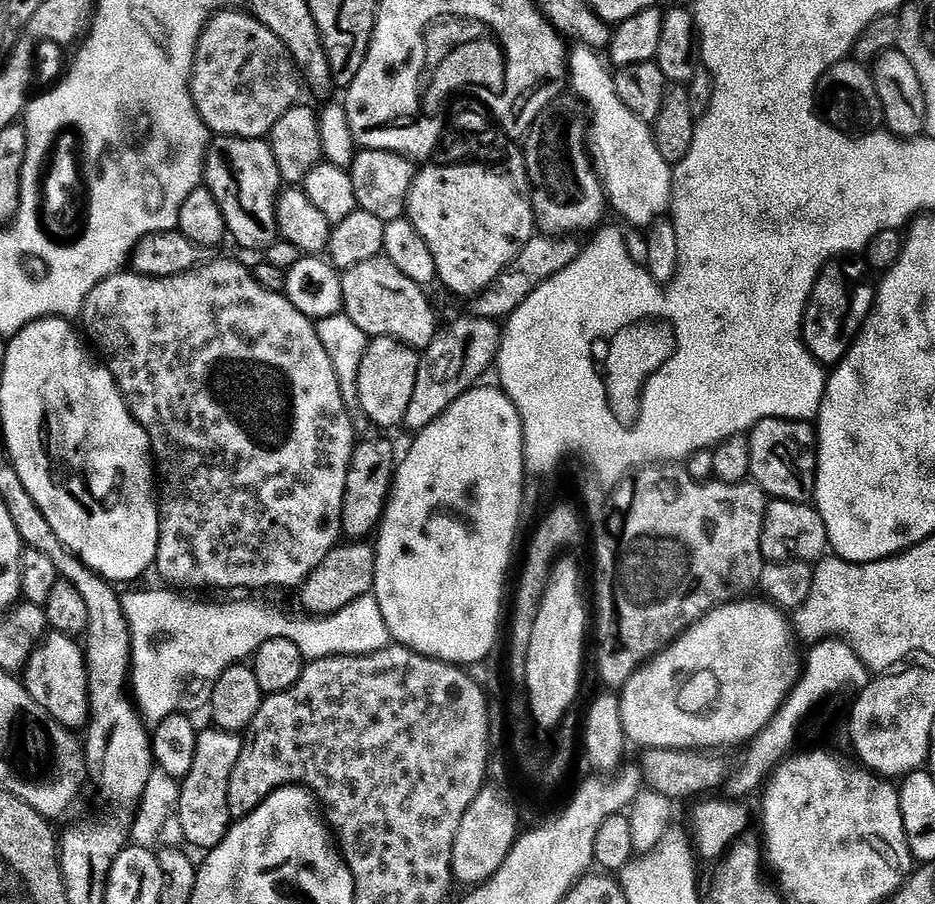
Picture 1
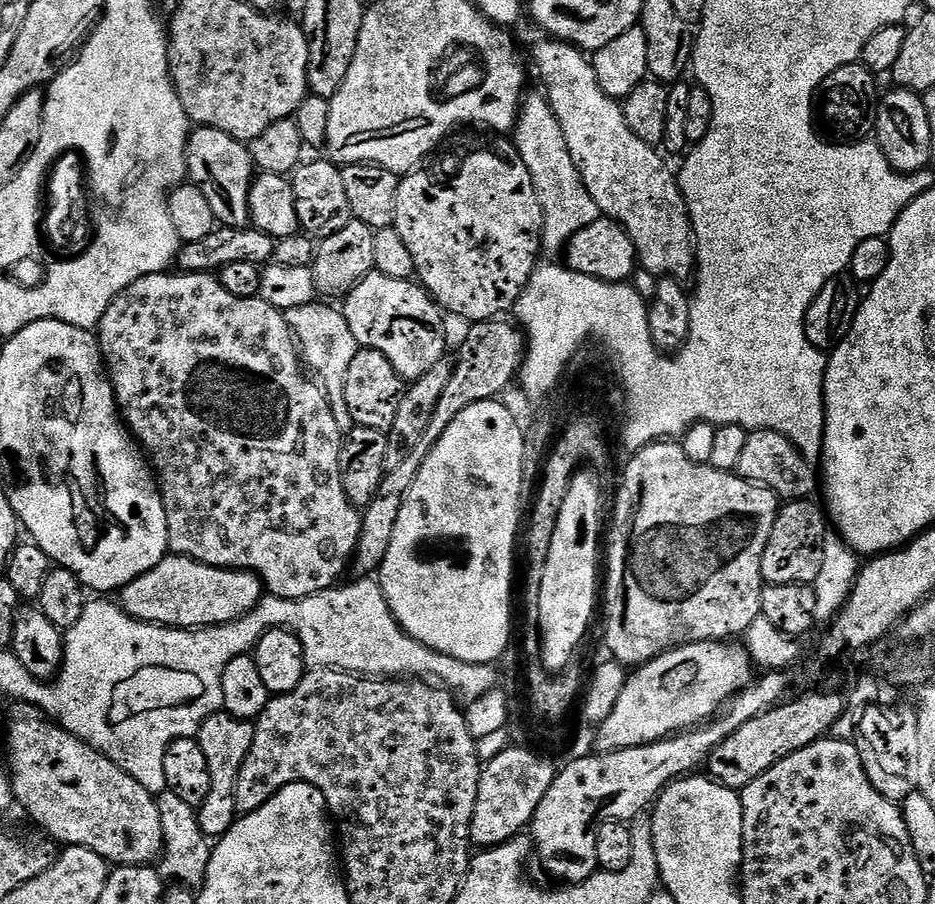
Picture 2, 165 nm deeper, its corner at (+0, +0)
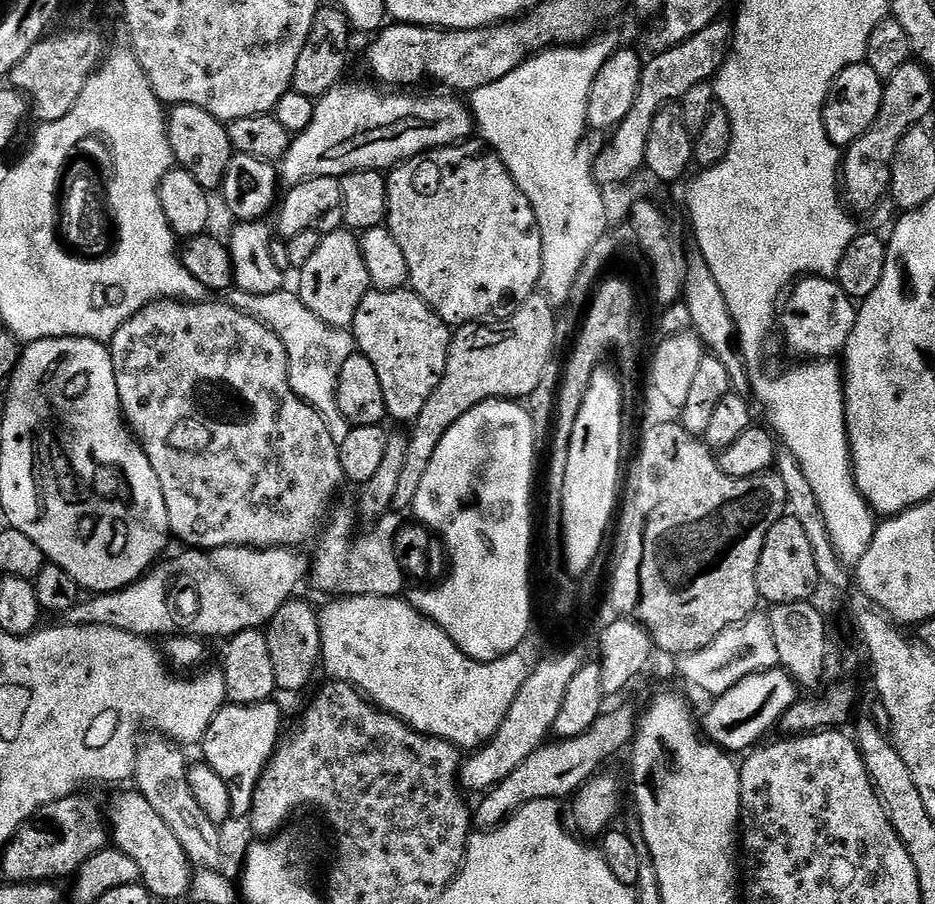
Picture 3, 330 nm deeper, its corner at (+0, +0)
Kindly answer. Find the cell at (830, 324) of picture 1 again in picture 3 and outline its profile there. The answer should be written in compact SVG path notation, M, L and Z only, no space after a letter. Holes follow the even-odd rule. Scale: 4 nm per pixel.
M805 276L791 285L783 301L778 316L778 332L784 335L785 346L794 355L800 356L796 358L808 362L826 360L843 353L844 343L850 338L850 330L854 330L857 311L857 305L835 279Z

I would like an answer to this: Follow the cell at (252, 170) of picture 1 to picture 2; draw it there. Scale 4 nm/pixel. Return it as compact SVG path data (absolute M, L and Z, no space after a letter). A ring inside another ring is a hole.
M197 127L188 138L188 176L210 202L217 221L226 228L249 227L252 210L250 196L254 179L251 147L243 140L235 140L217 128Z

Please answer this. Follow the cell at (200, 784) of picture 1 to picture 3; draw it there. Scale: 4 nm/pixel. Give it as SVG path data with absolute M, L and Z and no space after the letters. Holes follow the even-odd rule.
M267 700L261 704L228 702L218 710L218 714L214 714L214 722L210 722L202 741L202 749L204 748L202 760L203 763L210 766L210 770L214 770L214 774L218 774L218 778L222 778L222 782L226 782L226 790L230 790L230 810L232 811L233 821L243 821L250 814L254 790L262 778L265 766L271 762L281 740L280 708L272 700Z

